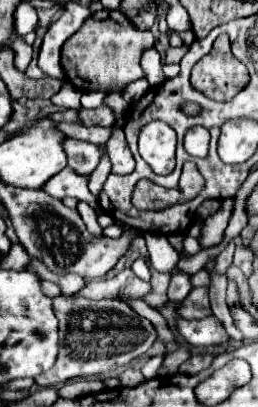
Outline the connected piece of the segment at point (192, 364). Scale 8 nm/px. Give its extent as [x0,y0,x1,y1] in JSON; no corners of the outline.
[179,355,213,375]

